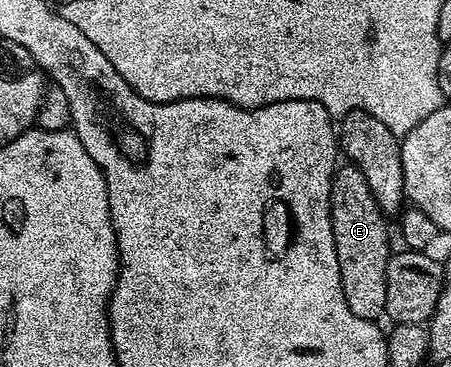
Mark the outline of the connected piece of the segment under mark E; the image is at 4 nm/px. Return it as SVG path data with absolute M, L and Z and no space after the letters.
M342 164L335 169L330 189L330 219L336 244L336 260L340 260L340 284L344 288L344 300L348 308L352 308L356 316L369 322L381 319L386 312L386 269L392 253L390 234L386 231L388 218L376 204L368 188L368 180L364 180L364 172L360 172L358 166Z

